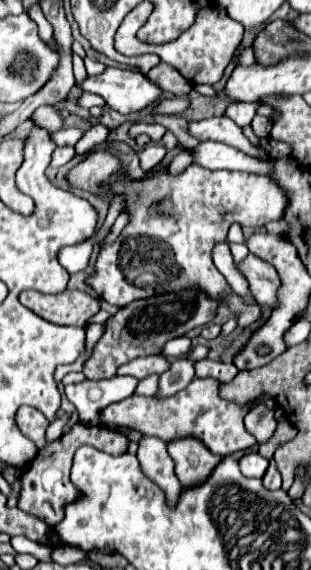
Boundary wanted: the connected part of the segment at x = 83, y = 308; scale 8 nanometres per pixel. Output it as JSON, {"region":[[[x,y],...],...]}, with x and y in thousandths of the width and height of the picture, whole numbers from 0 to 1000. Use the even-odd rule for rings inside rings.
{"region":[[[84,509],[64,516],[64,530],[129,558],[193,572],[270,572],[322,544],[302,519],[251,509],[206,509],[193,516]]]}

